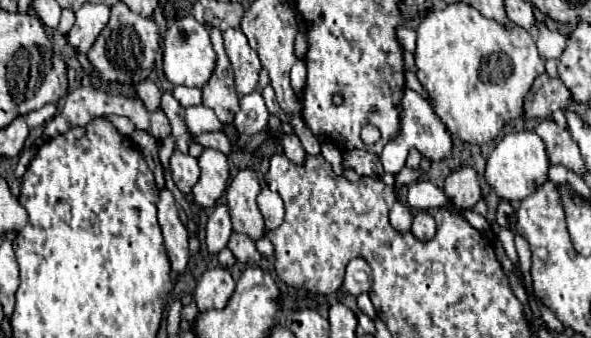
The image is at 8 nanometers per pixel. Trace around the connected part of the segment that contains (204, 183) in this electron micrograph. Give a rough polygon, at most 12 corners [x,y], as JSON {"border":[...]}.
{"border":[[202,152],[202,174],[194,188],[196,206],[214,206],[228,184],[222,152]]}

